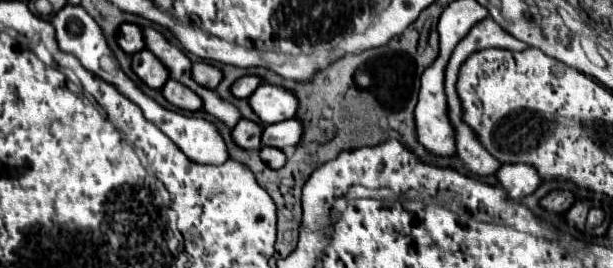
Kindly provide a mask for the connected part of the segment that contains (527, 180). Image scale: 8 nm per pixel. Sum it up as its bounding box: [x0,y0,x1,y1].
[497,163,541,199]

